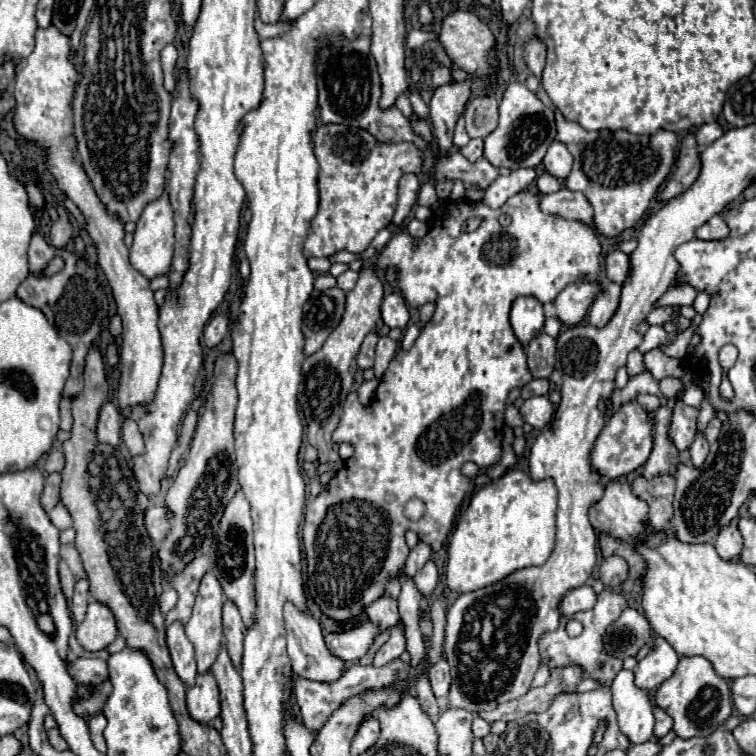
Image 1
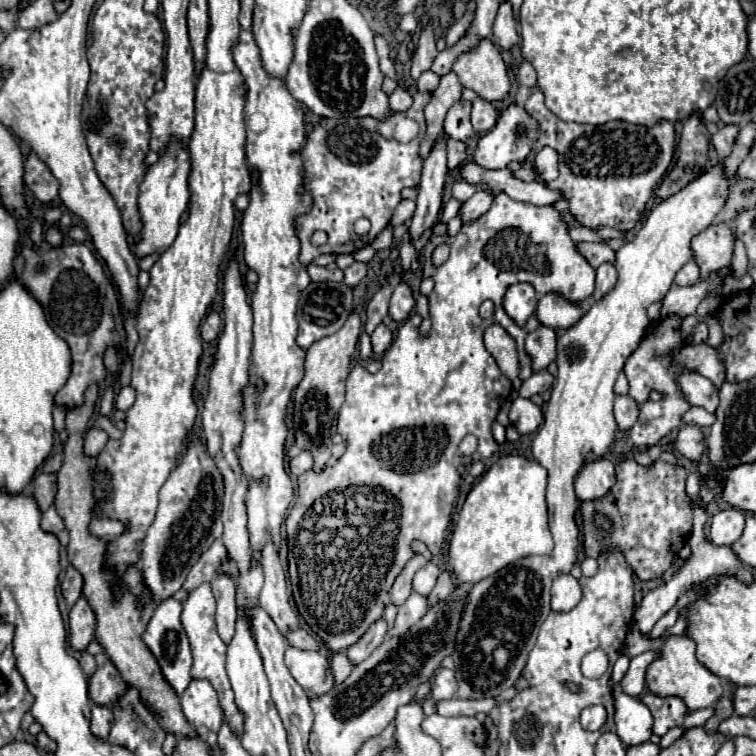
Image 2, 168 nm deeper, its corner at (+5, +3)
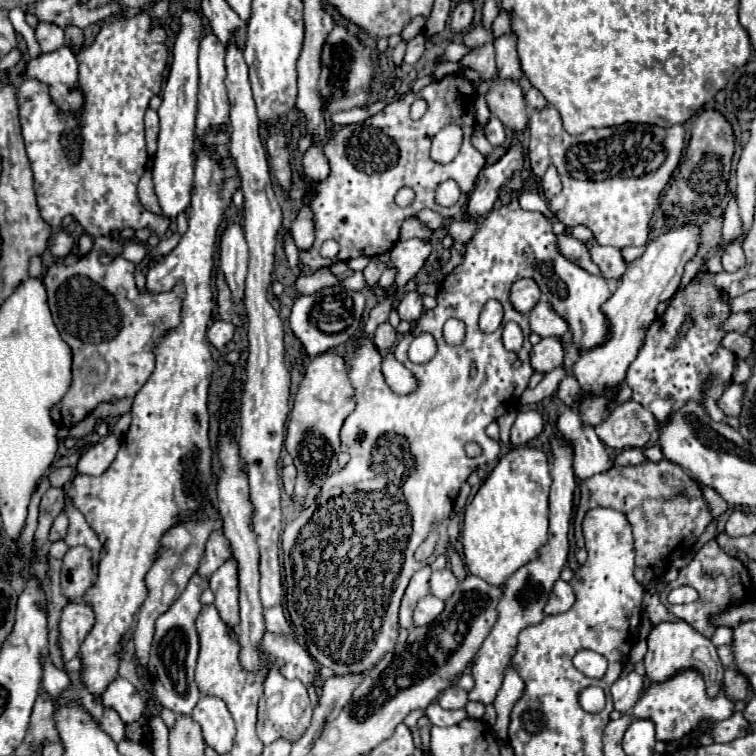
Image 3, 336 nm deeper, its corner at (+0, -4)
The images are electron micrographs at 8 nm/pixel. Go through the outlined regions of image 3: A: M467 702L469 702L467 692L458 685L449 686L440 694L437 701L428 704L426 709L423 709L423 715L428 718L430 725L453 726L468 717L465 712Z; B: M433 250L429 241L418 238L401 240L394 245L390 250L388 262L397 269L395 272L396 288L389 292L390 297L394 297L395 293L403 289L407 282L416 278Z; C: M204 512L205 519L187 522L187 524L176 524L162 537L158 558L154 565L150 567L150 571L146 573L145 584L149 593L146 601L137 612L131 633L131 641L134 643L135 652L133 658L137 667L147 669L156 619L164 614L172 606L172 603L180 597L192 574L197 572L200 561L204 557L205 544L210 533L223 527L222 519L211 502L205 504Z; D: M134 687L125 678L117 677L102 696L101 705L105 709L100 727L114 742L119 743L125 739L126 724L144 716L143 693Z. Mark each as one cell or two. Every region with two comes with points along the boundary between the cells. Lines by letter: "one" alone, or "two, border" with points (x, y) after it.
A: two, border (437, 700), (444, 708), (464, 709)
B: one
C: one
D: two, border (105, 707), (111, 707), (125, 724)

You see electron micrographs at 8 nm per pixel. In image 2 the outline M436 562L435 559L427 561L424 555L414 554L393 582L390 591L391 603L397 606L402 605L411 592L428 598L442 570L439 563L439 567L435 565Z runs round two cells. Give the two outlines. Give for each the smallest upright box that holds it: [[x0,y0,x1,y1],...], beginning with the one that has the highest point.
[[390,554,426,606],[412,561,442,598]]

